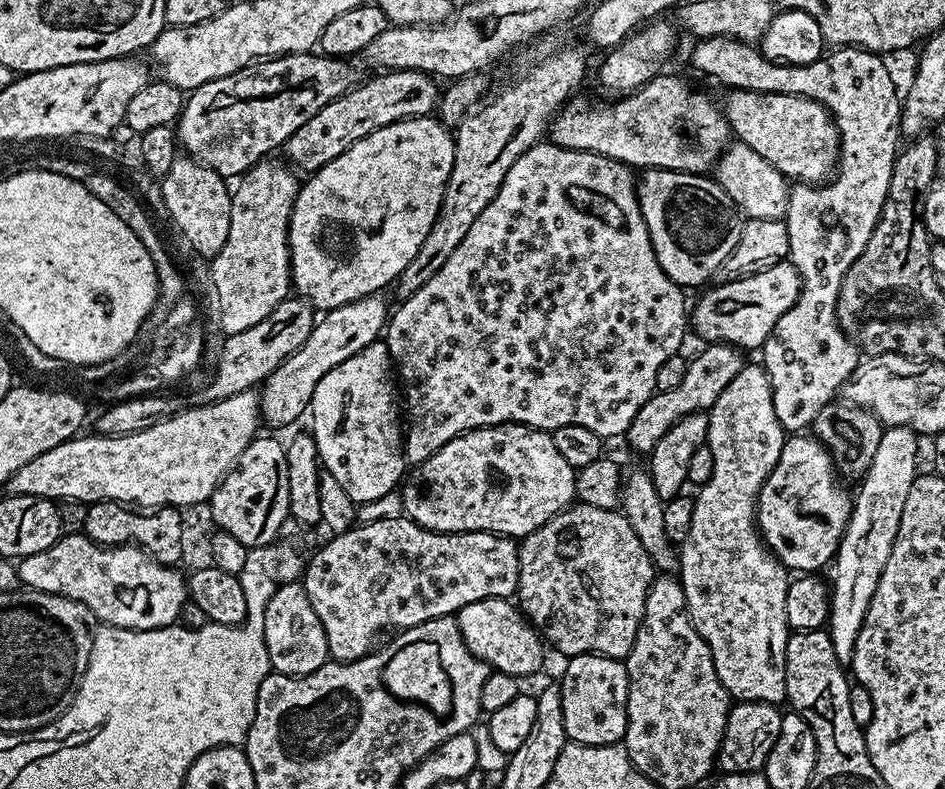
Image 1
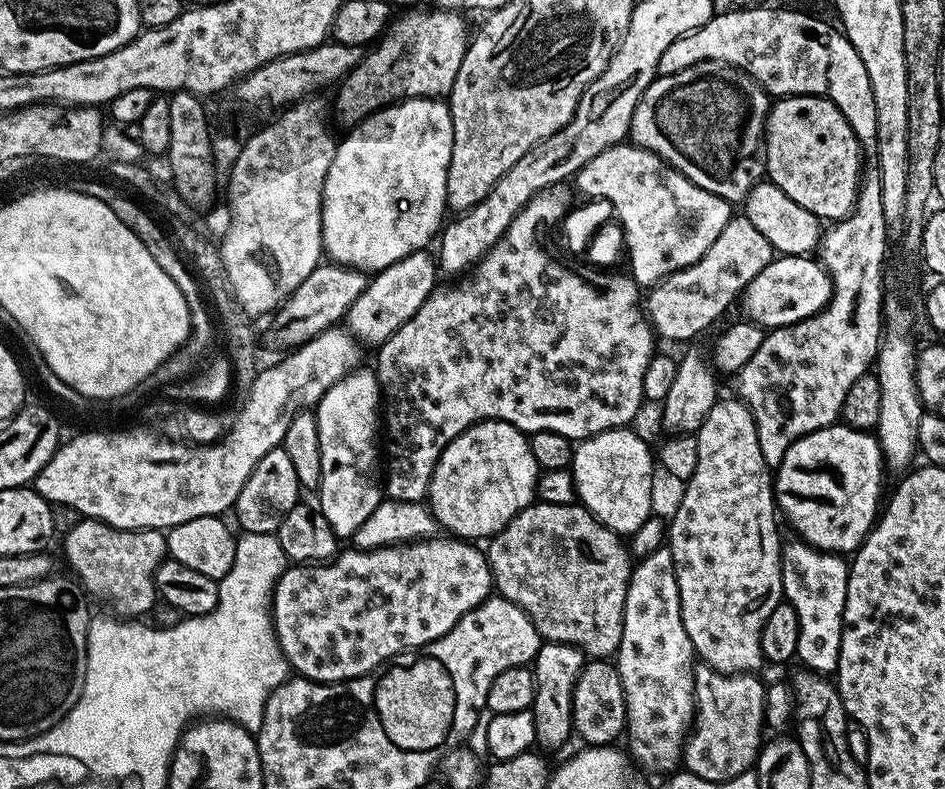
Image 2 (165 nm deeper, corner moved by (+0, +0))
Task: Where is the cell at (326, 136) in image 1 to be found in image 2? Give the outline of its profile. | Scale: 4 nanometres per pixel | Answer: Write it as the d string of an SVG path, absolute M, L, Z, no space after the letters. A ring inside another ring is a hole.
M435 6L429 8L429 12L408 12L400 21L397 19L387 35L371 49L373 52L369 51L356 69L344 77L338 88L340 93L336 96L336 108L334 104L337 121L340 119L347 126L355 126L368 116L373 116L378 109L386 108L390 104L399 104L402 100L444 98L451 93L458 78L458 70L462 70L462 62L468 53L470 31L468 32L468 24L460 17L463 15L459 11Z

